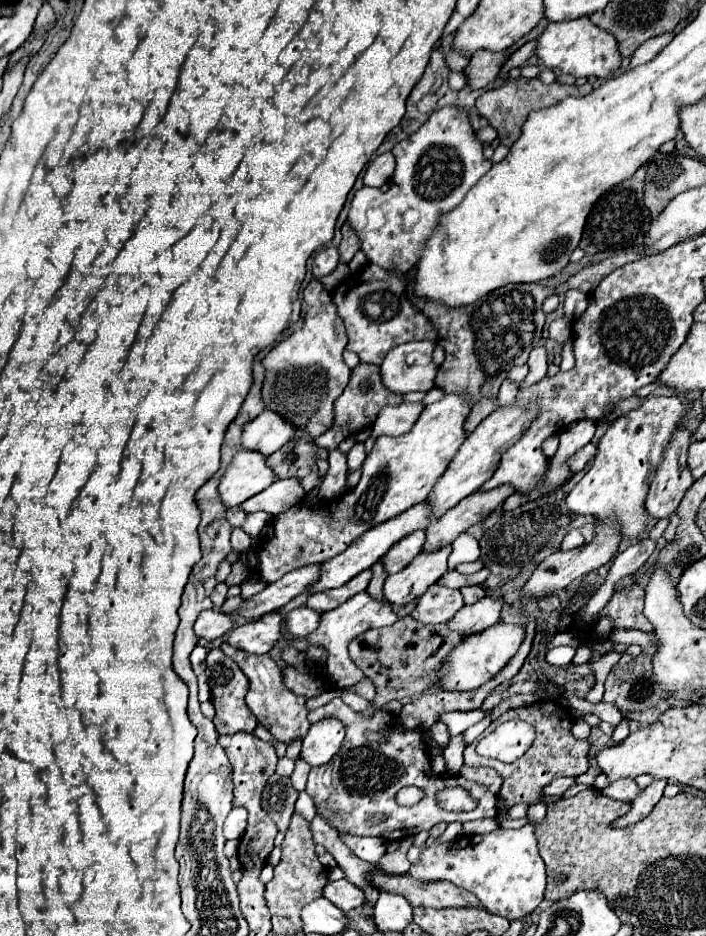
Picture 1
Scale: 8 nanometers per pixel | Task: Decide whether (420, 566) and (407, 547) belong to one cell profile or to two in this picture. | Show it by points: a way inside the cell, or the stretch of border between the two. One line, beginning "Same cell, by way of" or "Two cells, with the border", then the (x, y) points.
Two cells, with the border (387, 575), (401, 572), (423, 551)

